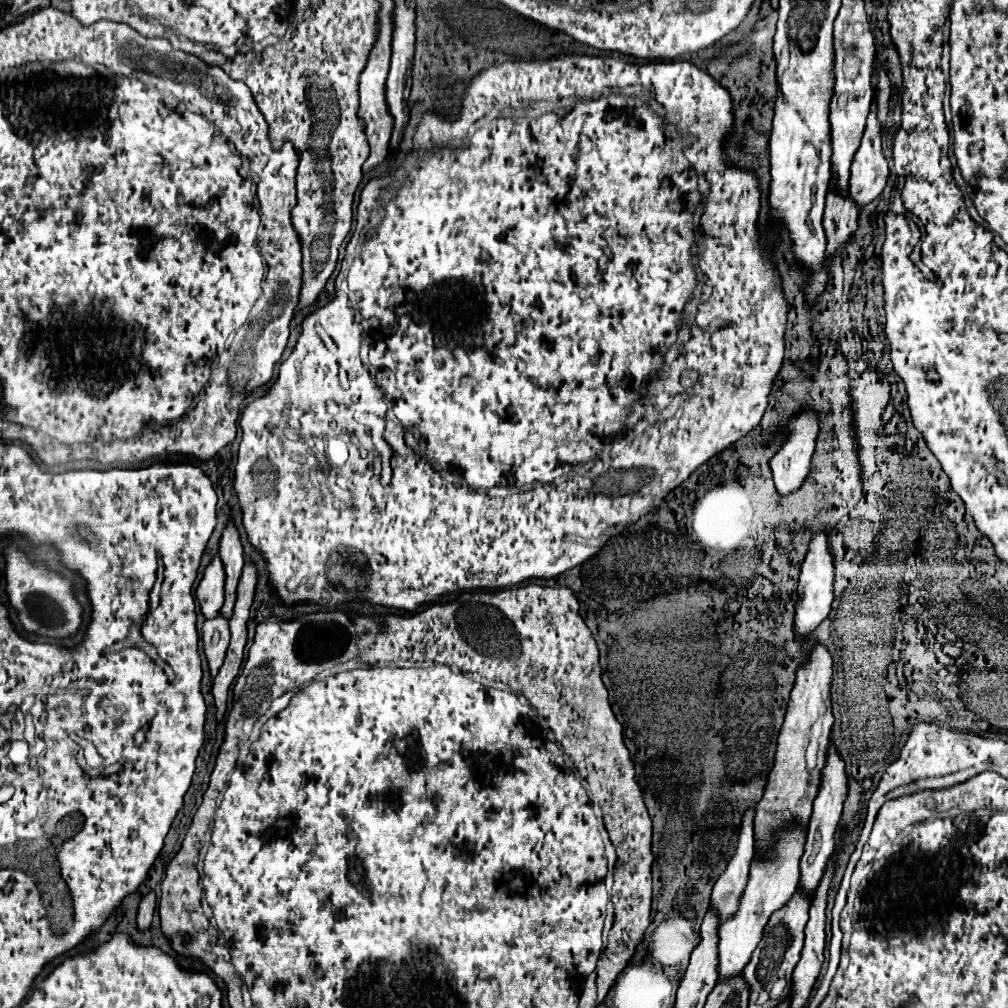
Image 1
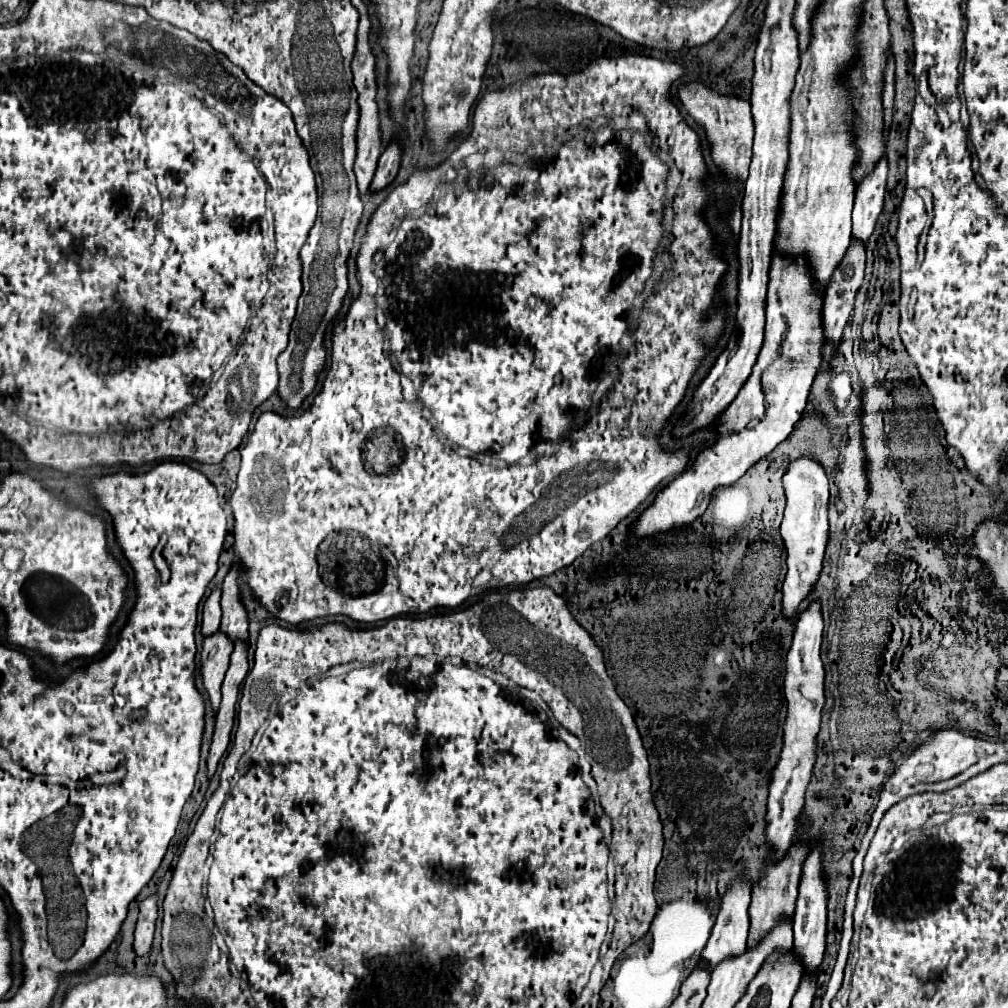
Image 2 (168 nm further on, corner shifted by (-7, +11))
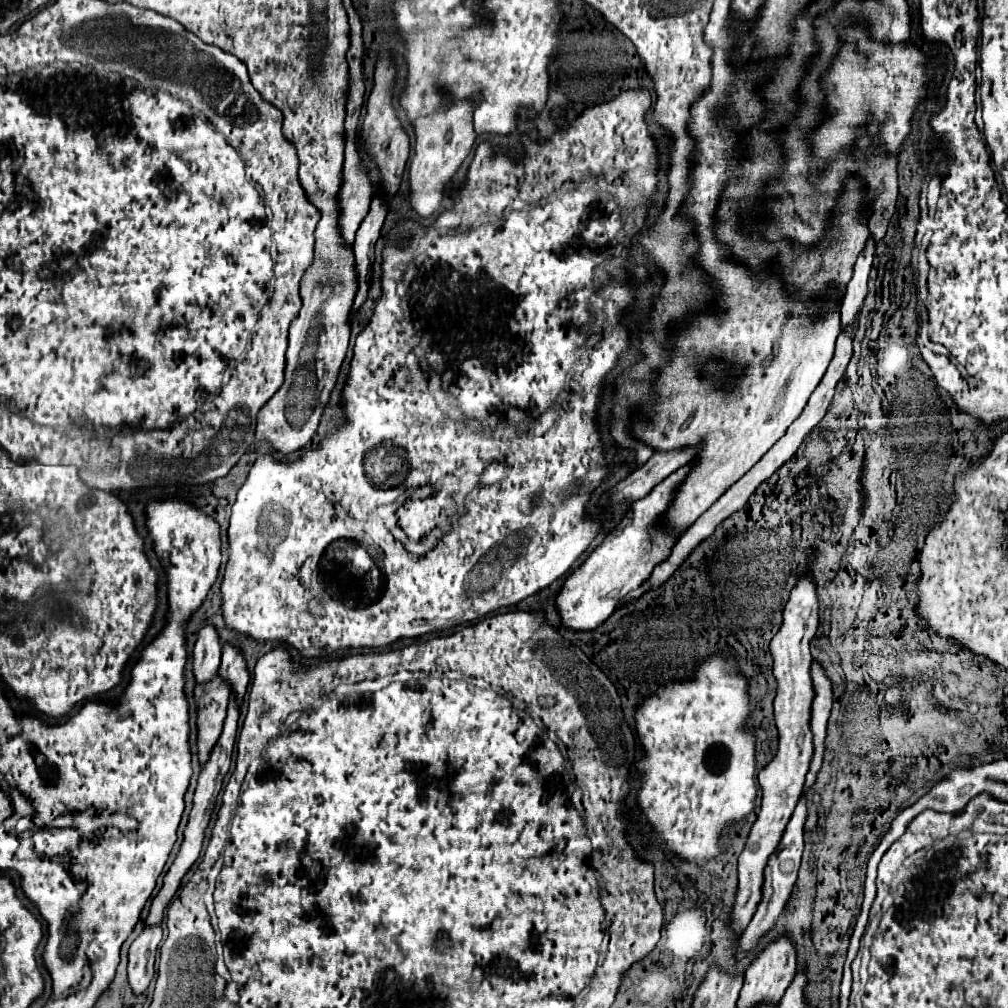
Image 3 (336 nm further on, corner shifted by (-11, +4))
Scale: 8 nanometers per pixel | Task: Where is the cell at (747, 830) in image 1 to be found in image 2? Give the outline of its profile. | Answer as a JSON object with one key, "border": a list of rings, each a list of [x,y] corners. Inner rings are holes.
{"border":[[[739,876],[731,890],[723,896],[721,910],[707,940],[707,946],[701,952],[701,960],[705,960],[707,970],[715,970],[725,958],[741,956],[745,952],[747,942],[747,908],[751,902],[751,884]]]}

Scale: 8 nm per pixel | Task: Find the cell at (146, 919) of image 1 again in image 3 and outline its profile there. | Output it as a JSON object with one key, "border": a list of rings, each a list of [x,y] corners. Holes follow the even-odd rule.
{"border":[[[145,925],[143,933],[129,947],[129,985],[143,993],[155,973],[155,953],[161,943],[161,925]]]}

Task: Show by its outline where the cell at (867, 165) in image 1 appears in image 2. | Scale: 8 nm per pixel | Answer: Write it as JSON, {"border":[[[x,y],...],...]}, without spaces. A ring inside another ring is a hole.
{"border":[[[881,158],[867,178],[857,186],[855,208],[853,208],[853,232],[851,238],[867,244],[875,230],[877,216],[883,210],[883,196],[887,184],[887,160]]]}

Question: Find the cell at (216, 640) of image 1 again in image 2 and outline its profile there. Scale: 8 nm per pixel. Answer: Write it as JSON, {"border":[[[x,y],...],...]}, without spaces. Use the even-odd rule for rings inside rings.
{"border":[[[217,632],[217,636],[209,636],[203,642],[201,664],[199,664],[197,672],[201,674],[203,688],[209,694],[213,712],[219,710],[221,682],[223,682],[223,676],[227,672],[231,652],[233,652],[233,644],[227,640],[227,636],[219,636],[219,632]]]}

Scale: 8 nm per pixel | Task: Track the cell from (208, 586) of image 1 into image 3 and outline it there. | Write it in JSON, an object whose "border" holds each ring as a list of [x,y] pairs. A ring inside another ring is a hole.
{"border":[[[205,625],[199,631],[195,649],[193,649],[193,673],[197,683],[209,681],[219,669],[221,661],[221,641],[215,625]]]}

